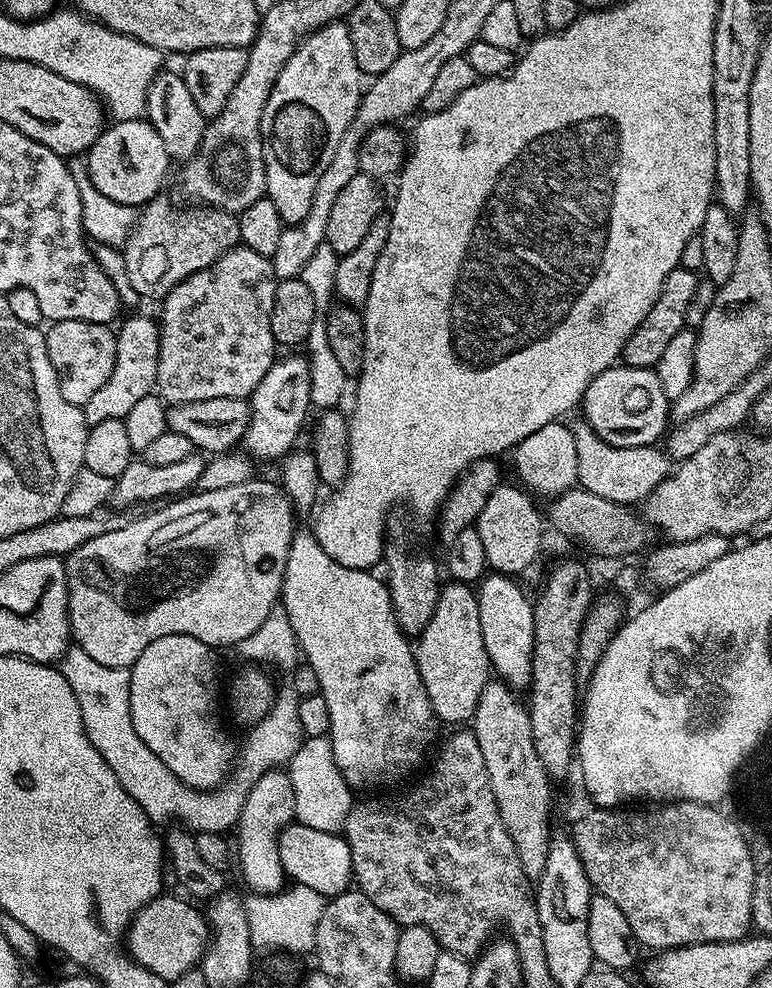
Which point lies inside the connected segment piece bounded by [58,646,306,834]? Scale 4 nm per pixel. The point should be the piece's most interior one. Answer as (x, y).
(103, 696)

